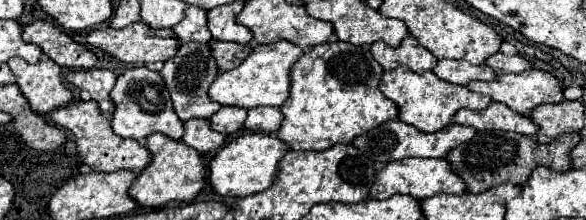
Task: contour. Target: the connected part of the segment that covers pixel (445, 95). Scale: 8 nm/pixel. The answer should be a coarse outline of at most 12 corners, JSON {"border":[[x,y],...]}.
{"border":[[409,67],[385,71],[379,89],[401,121],[441,131],[459,109],[491,97]]}

